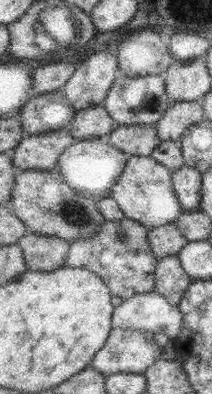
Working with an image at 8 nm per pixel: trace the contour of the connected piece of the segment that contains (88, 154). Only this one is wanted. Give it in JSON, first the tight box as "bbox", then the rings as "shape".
{"bbox":[58,139,132,194],"shape":[[[81,139],[60,157],[58,169],[64,179],[80,193],[89,190],[93,194],[99,194],[99,192],[109,192],[117,184],[131,158],[132,156],[127,152],[121,151],[110,143],[105,144],[99,139]]]}

